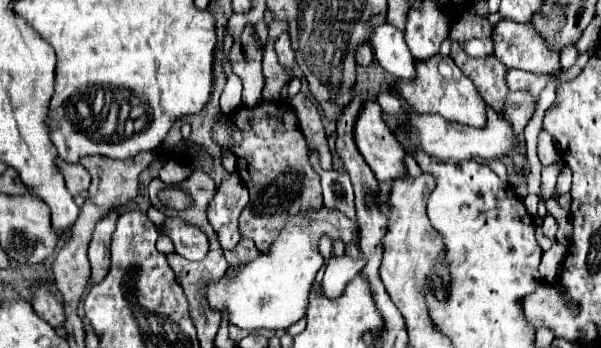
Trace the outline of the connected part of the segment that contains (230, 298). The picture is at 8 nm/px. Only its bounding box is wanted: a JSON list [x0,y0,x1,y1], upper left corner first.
[207,207,359,329]

